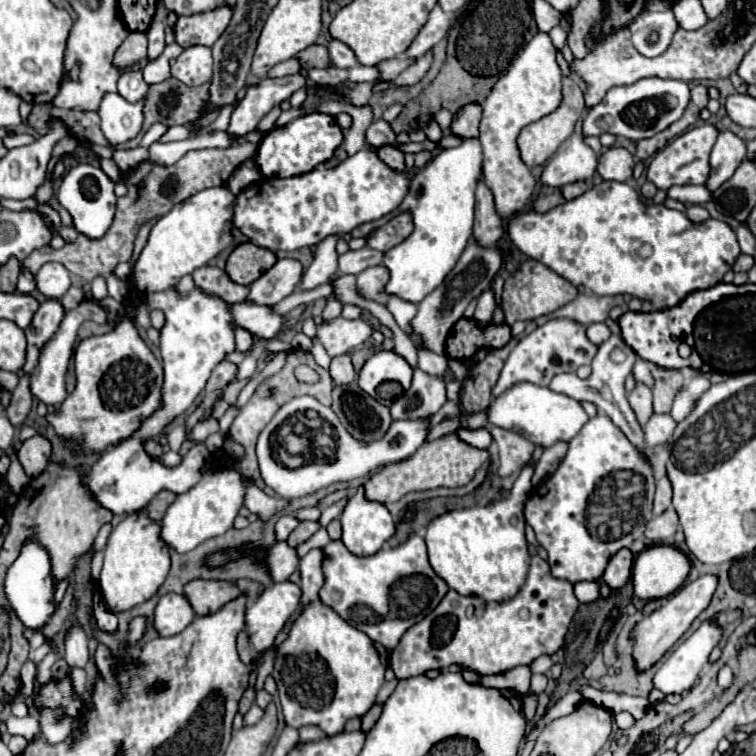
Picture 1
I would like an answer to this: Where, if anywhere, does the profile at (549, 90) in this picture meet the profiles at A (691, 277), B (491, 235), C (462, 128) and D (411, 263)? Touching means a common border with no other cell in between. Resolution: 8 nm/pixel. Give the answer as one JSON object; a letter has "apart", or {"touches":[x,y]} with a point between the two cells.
{"A":{"touches":[515,213]},"B":{"touches":[493,198]},"C":{"touches":[479,121]},"D":{"touches":[482,155]}}

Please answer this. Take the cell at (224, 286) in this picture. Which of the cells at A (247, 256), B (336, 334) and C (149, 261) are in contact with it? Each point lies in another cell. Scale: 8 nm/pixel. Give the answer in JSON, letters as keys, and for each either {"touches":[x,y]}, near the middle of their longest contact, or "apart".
{"A":{"touches":[231,279]},"B":"apart","C":{"touches":[198,267]}}

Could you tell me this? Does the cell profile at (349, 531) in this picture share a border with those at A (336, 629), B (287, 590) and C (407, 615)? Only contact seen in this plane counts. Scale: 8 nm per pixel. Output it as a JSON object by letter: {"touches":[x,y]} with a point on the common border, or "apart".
{"A":"apart","B":"apart","C":{"touches":[359,555]}}

